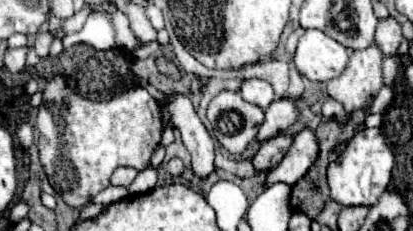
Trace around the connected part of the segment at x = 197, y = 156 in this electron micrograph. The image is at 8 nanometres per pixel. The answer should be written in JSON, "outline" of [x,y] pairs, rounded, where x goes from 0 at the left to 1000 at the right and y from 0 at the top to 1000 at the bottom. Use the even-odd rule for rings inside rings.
{"outline":[[[404,403],[390,463],[414,489],[414,541],[438,576],[443,628],[462,662],[472,758],[501,766],[521,732],[521,619],[516,584],[496,558],[492,524],[472,489],[462,429],[433,403]]]}

